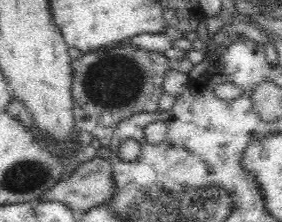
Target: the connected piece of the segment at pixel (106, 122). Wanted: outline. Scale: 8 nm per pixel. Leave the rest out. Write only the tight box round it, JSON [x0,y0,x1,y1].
[70,40,195,146]

